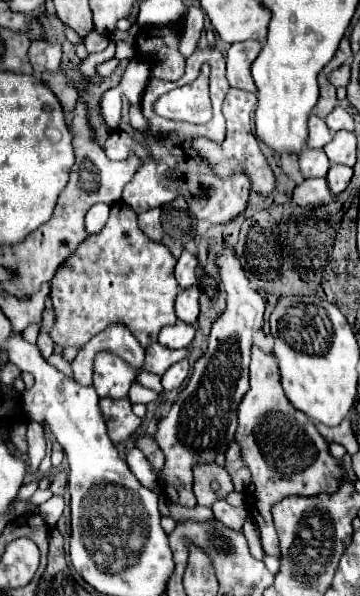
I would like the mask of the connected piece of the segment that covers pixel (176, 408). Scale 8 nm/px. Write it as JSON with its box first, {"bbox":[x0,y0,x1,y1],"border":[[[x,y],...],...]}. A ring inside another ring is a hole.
{"bbox":[153,251,265,507],"border":[[[225,251],[219,259],[221,279],[227,291],[227,309],[213,323],[209,345],[205,353],[195,361],[193,373],[173,403],[167,417],[157,423],[153,439],[165,455],[163,465],[163,495],[169,503],[195,507],[193,485],[193,467],[197,463],[213,463],[217,453],[225,453],[227,445],[235,439],[237,433],[237,407],[243,395],[249,391],[249,357],[251,357],[251,337],[263,327],[265,301],[257,291],[249,287],[249,281],[239,265],[239,259]]]}

